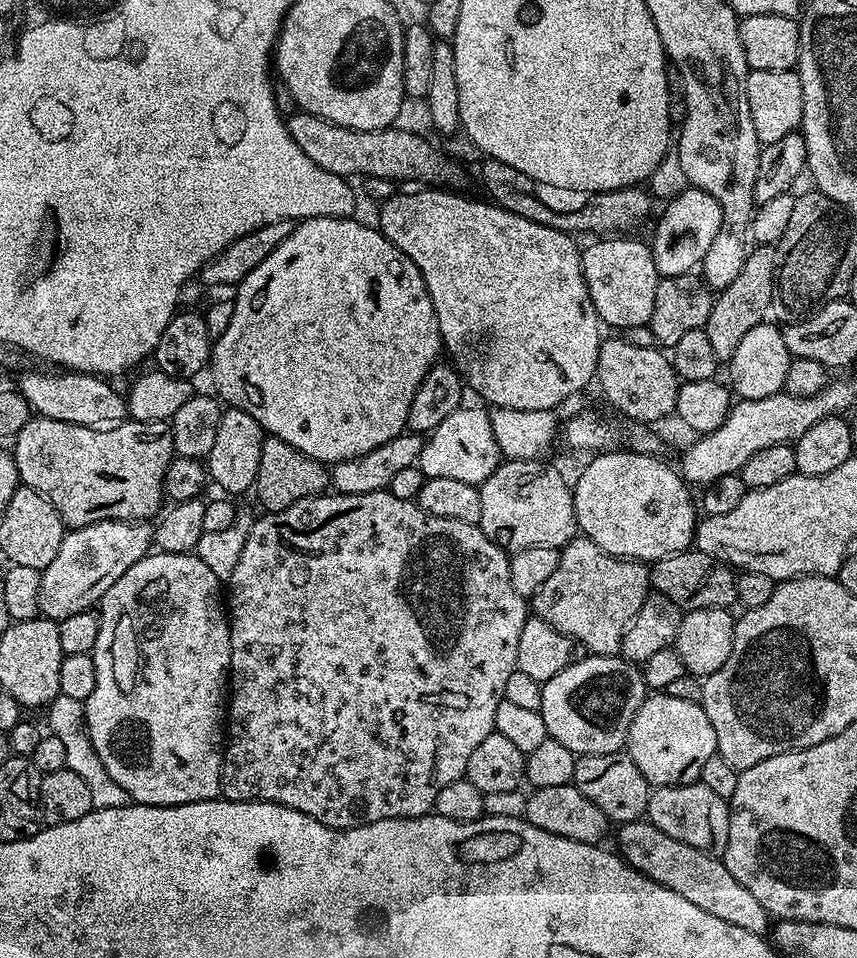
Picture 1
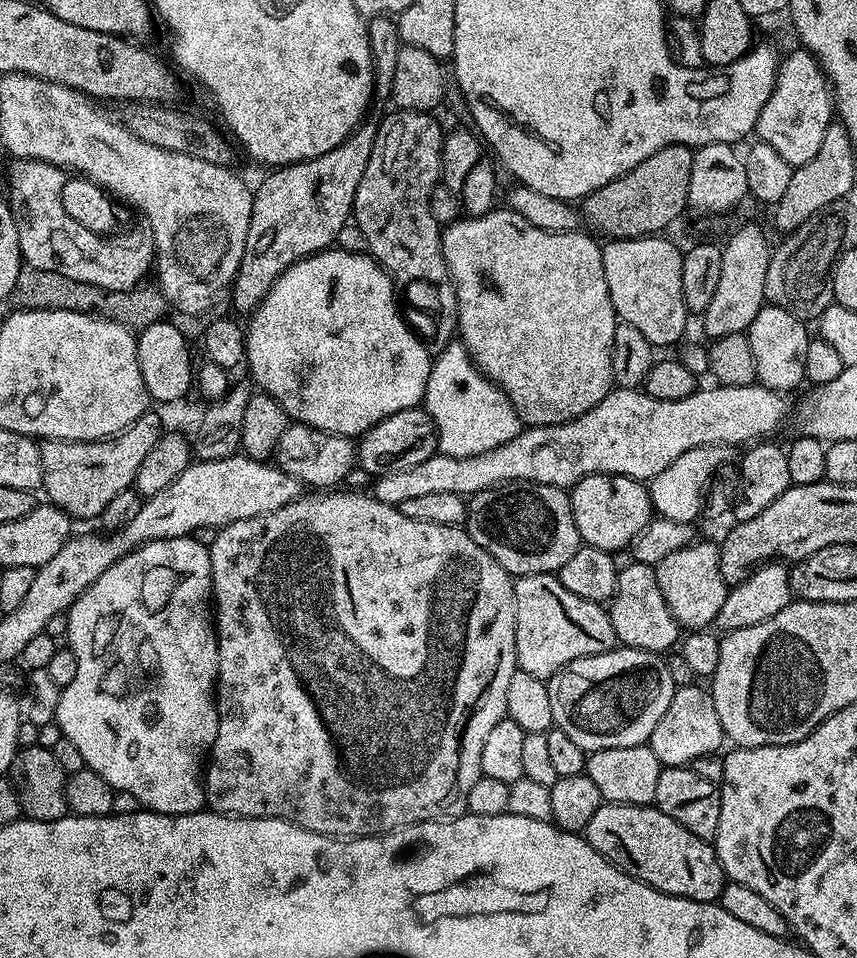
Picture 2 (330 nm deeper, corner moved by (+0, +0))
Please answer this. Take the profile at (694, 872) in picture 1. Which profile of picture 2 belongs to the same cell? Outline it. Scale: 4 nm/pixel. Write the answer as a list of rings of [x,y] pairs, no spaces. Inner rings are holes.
[[[601,803],[598,814],[590,818],[590,822],[584,827],[583,837],[598,854],[602,854],[610,863],[616,865],[624,872],[630,873],[641,880],[643,884],[664,892],[667,896],[681,896],[694,902],[706,902],[711,904],[719,901],[726,883],[724,868],[716,857],[715,847],[709,841],[698,838],[686,830],[686,826],[678,826],[674,818],[666,818],[655,806],[643,804],[609,804]]]

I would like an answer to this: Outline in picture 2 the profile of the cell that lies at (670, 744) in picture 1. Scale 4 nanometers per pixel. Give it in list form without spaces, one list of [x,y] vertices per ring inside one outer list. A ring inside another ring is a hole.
[[[699,683],[677,687],[674,698],[670,698],[670,706],[666,706],[666,714],[658,718],[658,726],[654,726],[654,734],[650,734],[647,745],[654,750],[661,765],[670,768],[688,766],[698,758],[721,751],[720,743],[726,740],[722,722],[718,722],[711,691],[700,687]]]

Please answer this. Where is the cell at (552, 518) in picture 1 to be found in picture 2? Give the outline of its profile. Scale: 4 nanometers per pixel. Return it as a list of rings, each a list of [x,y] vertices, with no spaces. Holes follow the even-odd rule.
[[[509,482],[498,488],[487,488],[477,492],[467,501],[468,519],[466,530],[482,550],[486,550],[508,571],[509,576],[533,576],[534,574],[559,573],[570,558],[582,547],[580,531],[574,522],[572,497],[565,489],[555,488],[549,484],[530,484],[527,482]]]

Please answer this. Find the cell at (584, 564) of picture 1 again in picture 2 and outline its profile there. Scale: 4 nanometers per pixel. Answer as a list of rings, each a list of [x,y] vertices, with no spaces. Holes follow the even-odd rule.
[[[628,562],[619,569],[620,577],[616,583],[616,592],[607,605],[608,617],[614,626],[617,641],[625,648],[637,648],[643,652],[667,653],[677,647],[682,636],[680,624],[670,614],[662,590],[658,590],[656,569],[651,564]]]

